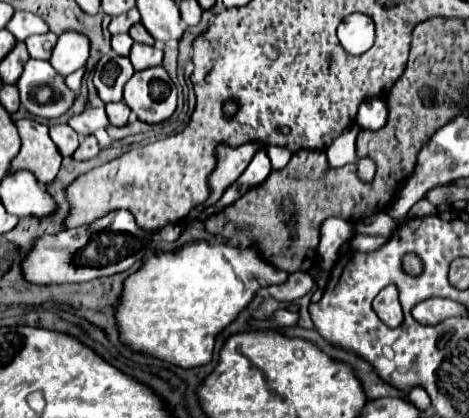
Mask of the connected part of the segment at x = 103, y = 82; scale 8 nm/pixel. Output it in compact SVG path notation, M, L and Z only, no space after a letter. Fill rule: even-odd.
M113 50L105 54L93 72L93 84L97 94L103 102L121 102L123 86L127 84L129 76L133 76L133 66L129 58L115 54Z

